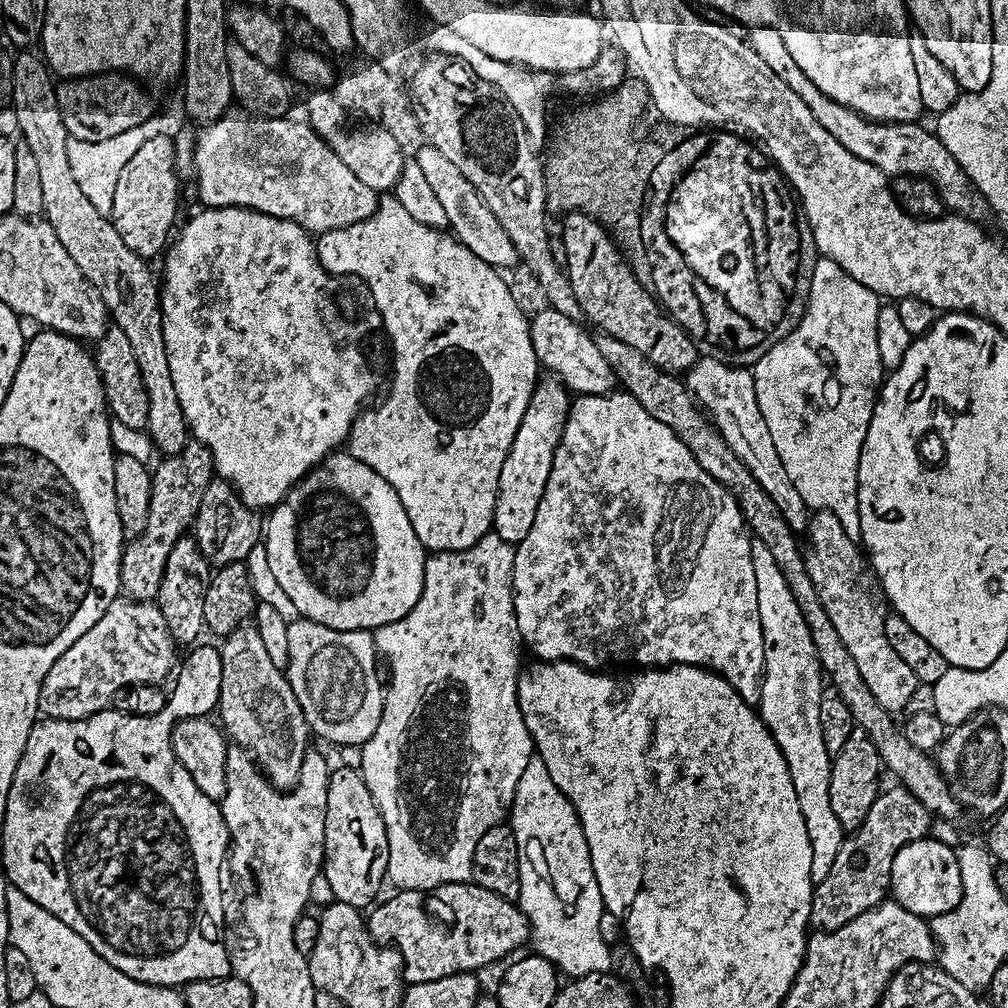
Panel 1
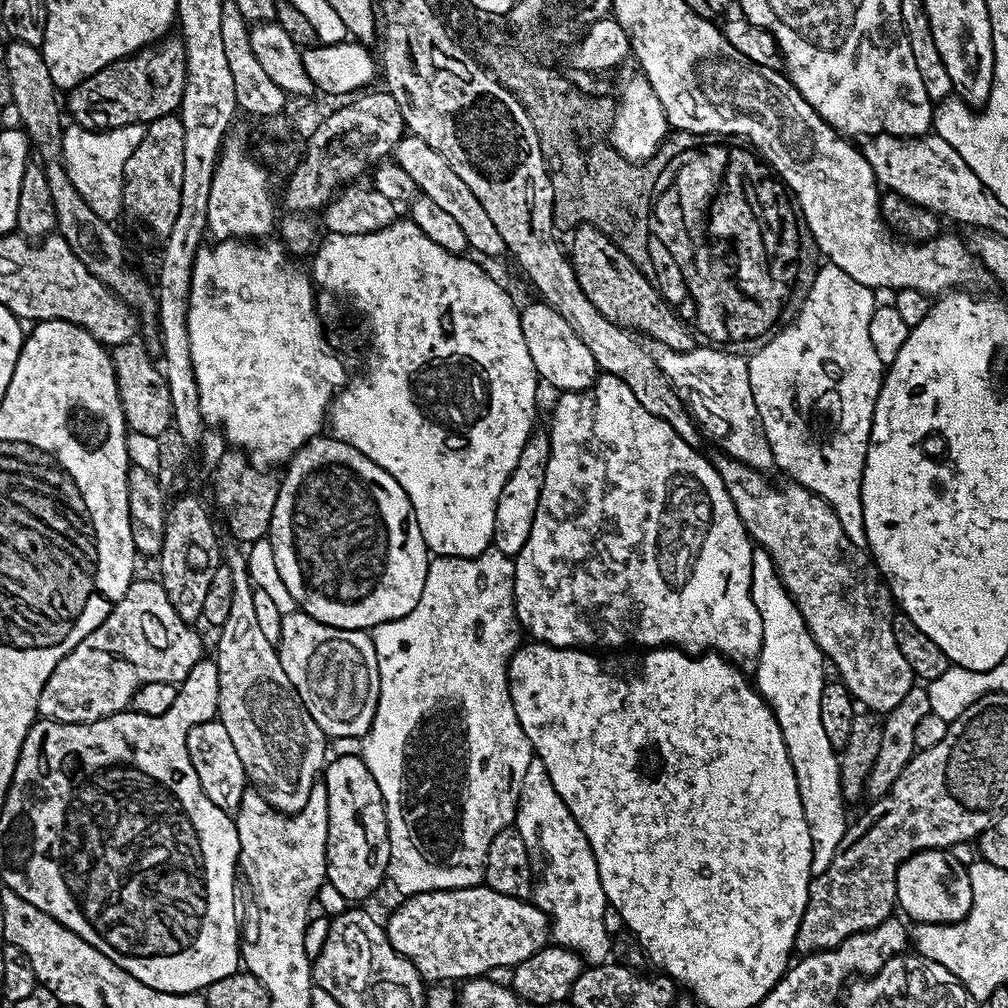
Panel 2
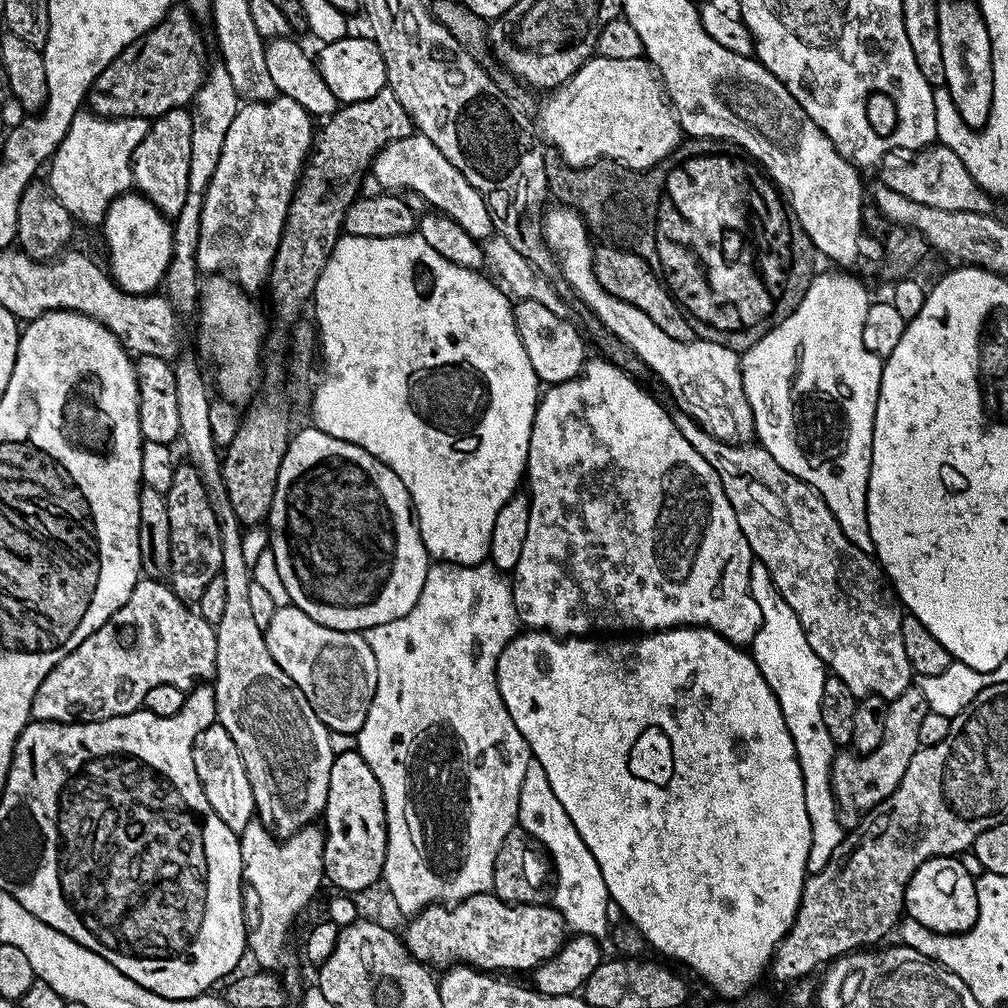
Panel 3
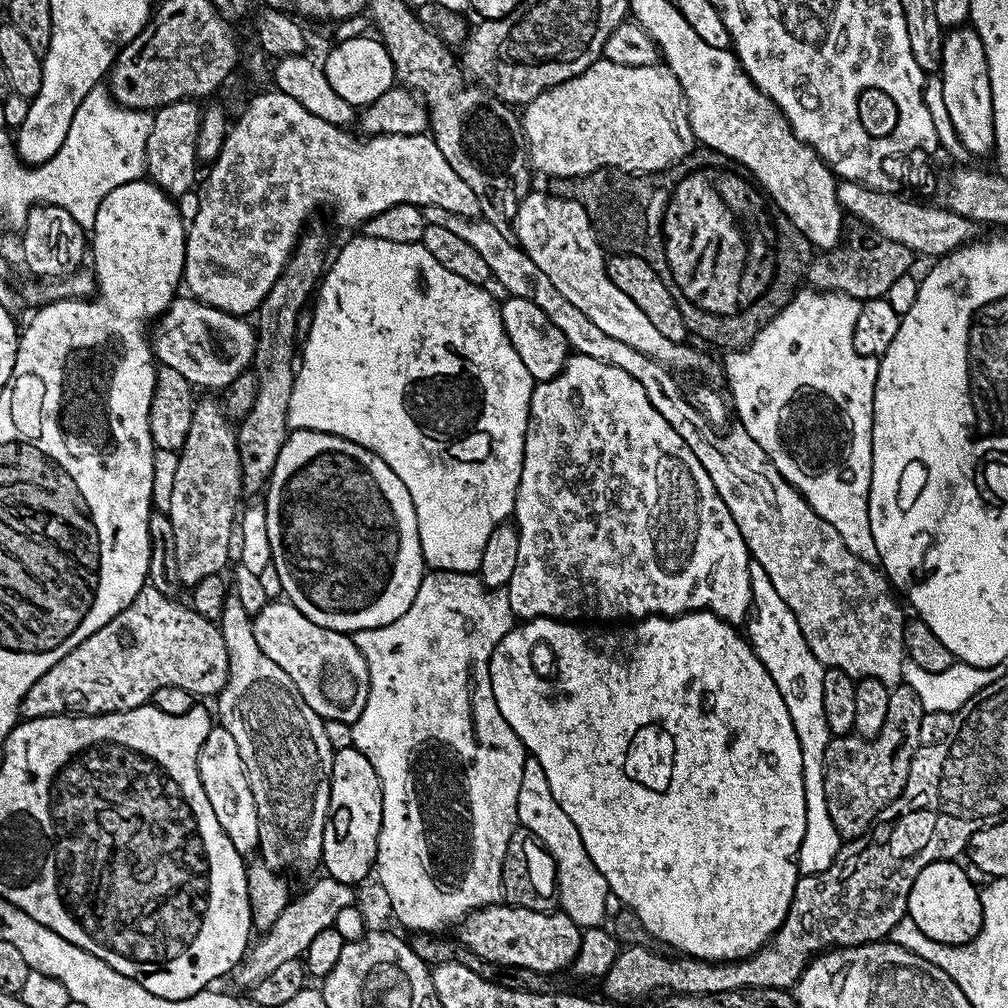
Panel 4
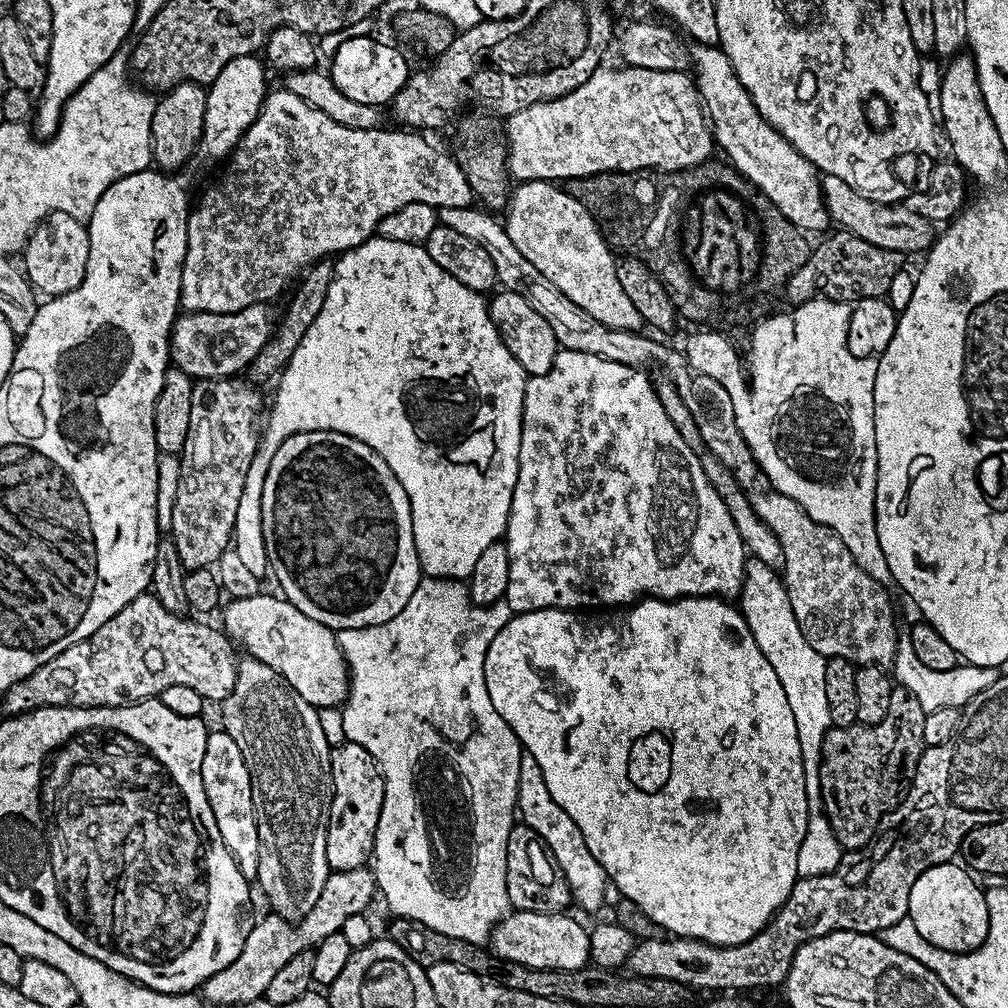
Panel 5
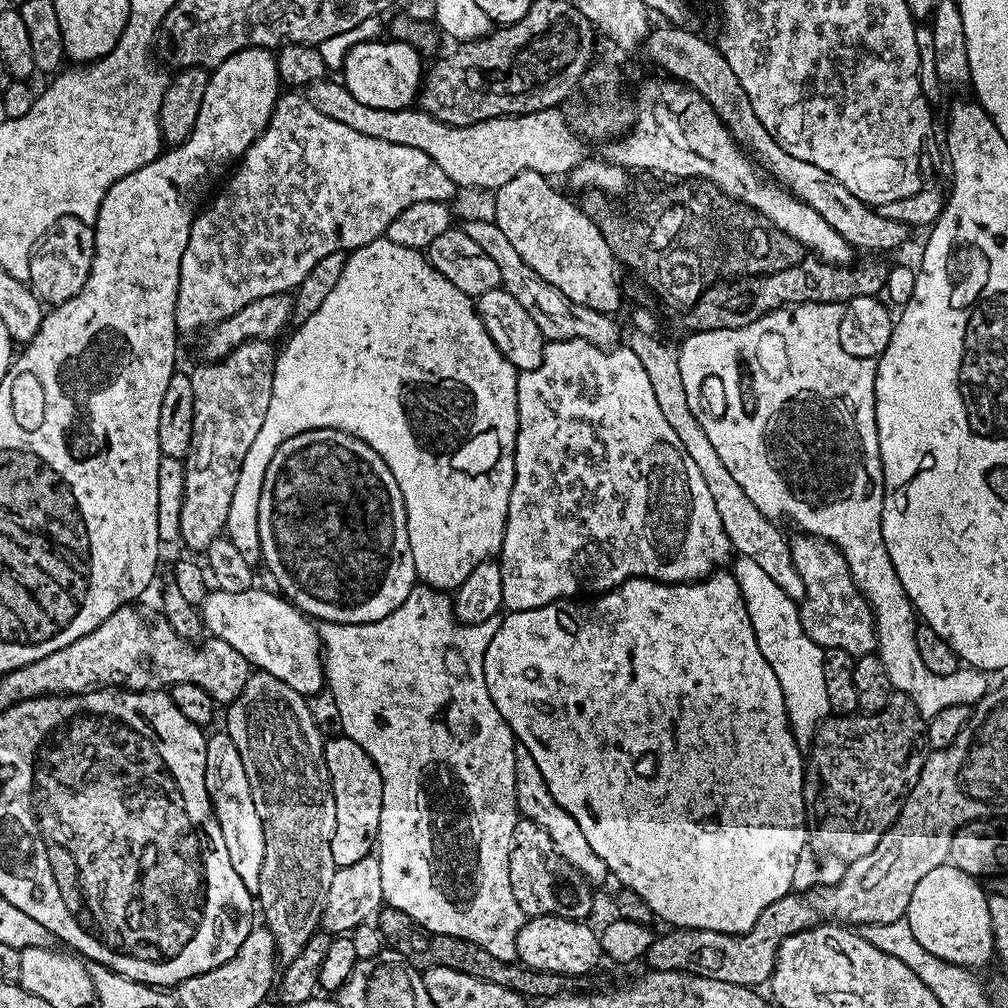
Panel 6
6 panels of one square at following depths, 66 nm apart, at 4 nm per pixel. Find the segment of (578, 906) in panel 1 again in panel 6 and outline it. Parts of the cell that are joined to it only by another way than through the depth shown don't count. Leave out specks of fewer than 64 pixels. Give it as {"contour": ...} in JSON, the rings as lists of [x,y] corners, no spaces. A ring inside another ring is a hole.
{"contour":[[[521,747],[516,750],[516,807],[523,819],[534,821],[538,826],[542,826],[542,830],[546,830],[546,834],[550,834],[550,842],[554,842],[558,854],[562,854],[566,862],[570,862],[577,872],[581,872],[589,884],[603,885],[610,875],[606,862],[602,862],[602,858],[594,854],[590,842],[586,842],[582,830],[578,830],[578,822],[574,822],[574,818],[570,818],[570,814],[566,814],[566,810],[562,810],[558,802],[554,802],[542,778],[542,770],[538,770],[538,762],[534,762],[530,750]]]}

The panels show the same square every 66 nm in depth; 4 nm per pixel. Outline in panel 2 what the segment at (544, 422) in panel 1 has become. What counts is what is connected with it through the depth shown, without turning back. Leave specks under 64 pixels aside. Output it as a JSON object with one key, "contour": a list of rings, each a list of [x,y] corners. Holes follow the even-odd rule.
{"contour":[[[544,430],[533,431],[518,458],[518,466],[514,466],[514,470],[498,498],[498,506],[494,514],[492,544],[502,554],[515,558],[522,550],[522,546],[526,546],[526,538],[530,538],[530,526],[534,522],[534,514],[538,510],[538,498],[542,490],[547,461],[548,433]]]}

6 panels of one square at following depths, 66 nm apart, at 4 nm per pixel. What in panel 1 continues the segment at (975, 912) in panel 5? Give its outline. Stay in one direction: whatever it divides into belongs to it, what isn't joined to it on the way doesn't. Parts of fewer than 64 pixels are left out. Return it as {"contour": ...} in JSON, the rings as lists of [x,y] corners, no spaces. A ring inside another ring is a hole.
{"contour":[[[931,838],[915,840],[902,846],[892,863],[890,892],[896,903],[916,916],[935,918],[953,912],[964,893],[957,849]]]}

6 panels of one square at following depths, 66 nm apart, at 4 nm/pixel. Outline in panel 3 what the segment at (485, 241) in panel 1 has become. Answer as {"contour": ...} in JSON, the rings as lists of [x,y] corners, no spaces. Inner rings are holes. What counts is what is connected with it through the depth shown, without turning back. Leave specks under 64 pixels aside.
{"contour":[[[413,134],[402,138],[401,140],[390,141],[383,150],[378,153],[373,160],[370,169],[371,175],[376,175],[376,180],[381,184],[384,190],[404,190],[400,188],[409,188],[412,192],[417,192],[428,204],[433,204],[437,213],[446,215],[466,234],[470,234],[477,242],[483,242],[493,235],[494,225],[492,215],[486,206],[484,196],[462,178],[462,174],[430,142],[430,138],[419,134]]]}

